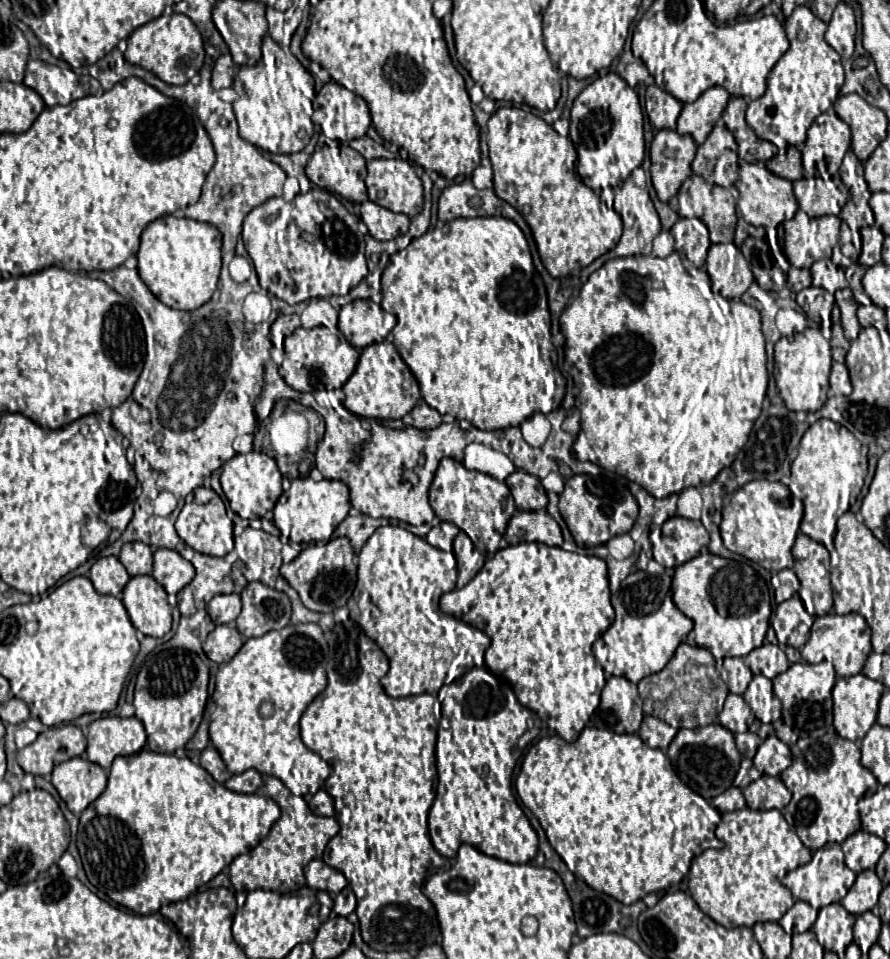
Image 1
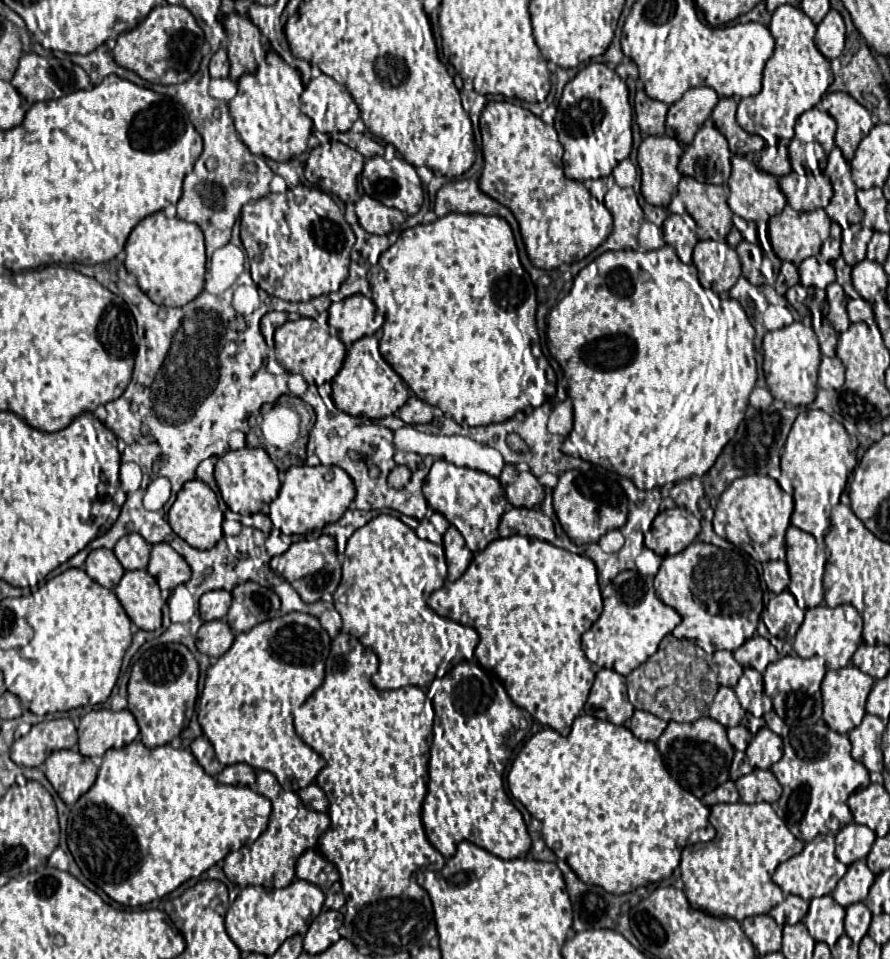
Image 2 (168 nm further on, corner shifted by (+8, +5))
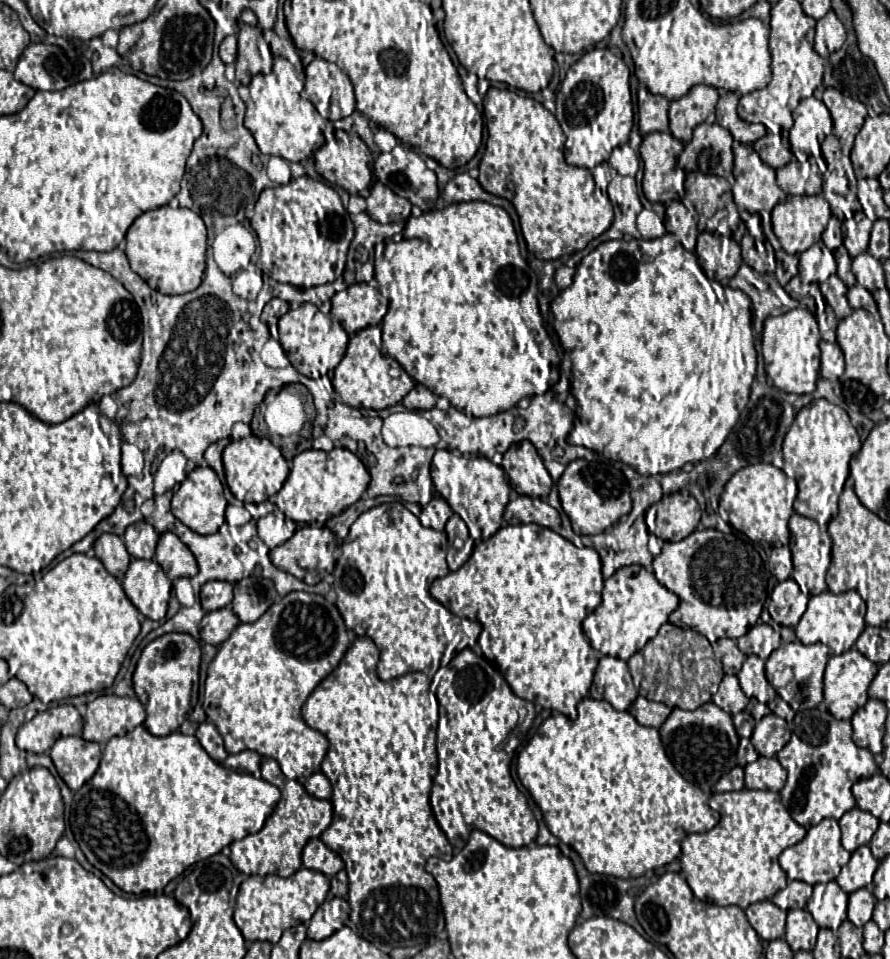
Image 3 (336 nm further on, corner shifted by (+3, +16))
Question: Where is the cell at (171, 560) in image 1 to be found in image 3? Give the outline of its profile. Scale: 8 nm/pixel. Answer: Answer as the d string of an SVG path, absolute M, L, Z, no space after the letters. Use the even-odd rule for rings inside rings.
M164 532L160 536L154 558L170 580L176 580L182 576L192 578L198 572L194 554L174 532Z

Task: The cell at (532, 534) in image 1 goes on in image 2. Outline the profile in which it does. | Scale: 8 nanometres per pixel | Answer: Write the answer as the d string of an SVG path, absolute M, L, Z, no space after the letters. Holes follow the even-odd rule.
M511 507L505 511L501 517L499 525L499 535L509 537L509 535L525 535L525 537L535 537L553 543L555 541L555 529L553 521L543 515L539 509L525 509L525 507Z

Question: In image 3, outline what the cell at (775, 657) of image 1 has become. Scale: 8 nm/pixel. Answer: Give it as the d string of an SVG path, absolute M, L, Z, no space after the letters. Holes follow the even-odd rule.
M756 624L746 632L746 636L738 638L738 648L744 654L756 654L762 660L766 660L778 646L780 646L780 634L772 630L768 624Z

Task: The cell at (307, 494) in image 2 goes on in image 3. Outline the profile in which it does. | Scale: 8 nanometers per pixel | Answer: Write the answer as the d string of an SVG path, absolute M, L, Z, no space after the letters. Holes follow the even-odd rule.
M334 448L330 452L306 450L292 460L292 470L276 494L276 504L286 518L302 524L324 526L324 522L344 508L352 506L368 488L370 474L362 460L346 448Z

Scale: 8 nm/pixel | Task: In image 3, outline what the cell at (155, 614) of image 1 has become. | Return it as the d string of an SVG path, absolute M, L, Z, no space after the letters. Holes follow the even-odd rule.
M132 559L122 580L122 588L130 602L150 620L166 616L172 582L153 559Z

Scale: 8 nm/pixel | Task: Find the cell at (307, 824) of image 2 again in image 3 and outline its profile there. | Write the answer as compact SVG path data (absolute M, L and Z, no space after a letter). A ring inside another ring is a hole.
M266 758L262 762L262 778L274 784L276 788L280 788L282 798L276 804L274 812L264 822L264 828L260 832L230 844L230 850L232 850L230 860L240 872L248 876L250 874L260 874L260 876L278 874L286 878L286 876L292 876L302 866L302 848L306 846L310 838L320 836L330 826L334 810L332 810L330 800L314 798L296 780L286 780L286 776L282 776L282 770L274 758Z

